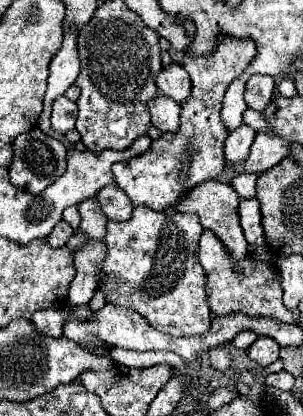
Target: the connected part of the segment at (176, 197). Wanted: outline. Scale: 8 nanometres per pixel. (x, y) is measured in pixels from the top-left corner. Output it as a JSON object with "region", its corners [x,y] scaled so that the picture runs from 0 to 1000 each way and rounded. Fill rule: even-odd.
{"region":[[[719,84],[719,118],[693,132],[607,132],[601,161],[627,175],[634,224],[620,243],[601,248],[594,310],[581,320],[535,320],[502,339],[495,358],[429,387],[396,387],[370,397],[383,445],[416,459],[429,483],[455,498],[495,498],[508,507],[548,507],[574,498],[607,469],[647,445],[719,430],[739,406],[739,339],[752,310],[726,286],[733,238],[746,214],[772,190],[785,190],[805,166],[845,137],[845,108],[825,94],[779,94],[766,84]]]}

